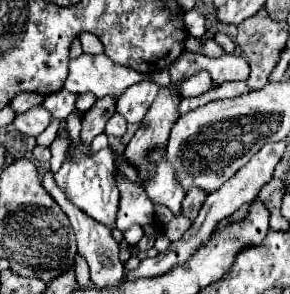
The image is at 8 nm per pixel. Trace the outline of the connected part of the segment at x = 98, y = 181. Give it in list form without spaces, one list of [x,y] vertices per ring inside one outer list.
[[[74,111],[72,115],[66,117],[66,133],[68,133],[68,151],[66,159],[60,167],[60,171],[54,175],[58,187],[66,193],[66,197],[80,207],[84,213],[92,215],[92,219],[104,223],[106,227],[114,225],[116,219],[116,209],[118,209],[118,187],[116,187],[116,163],[112,151],[106,147],[102,151],[92,153],[90,145],[82,141],[80,137],[82,131],[82,119]]]

